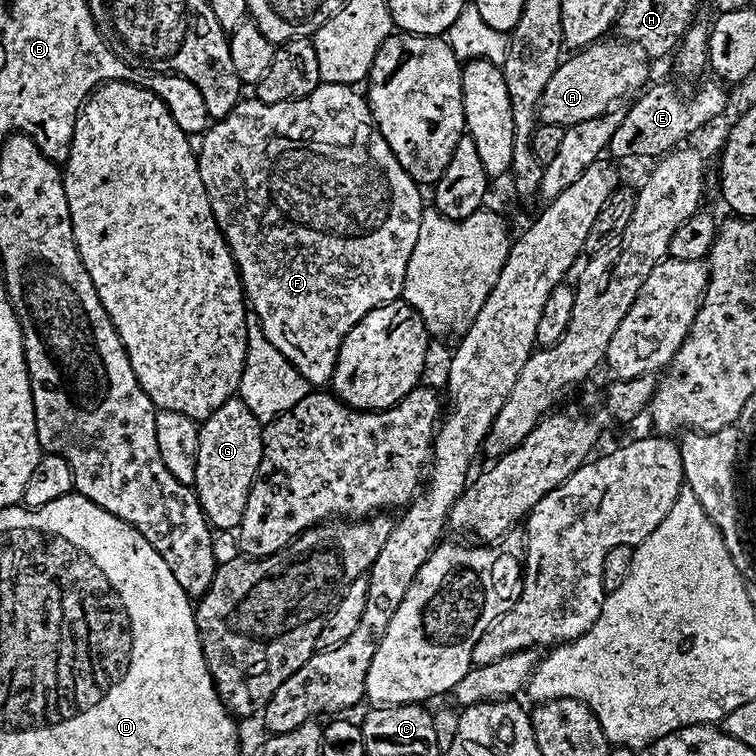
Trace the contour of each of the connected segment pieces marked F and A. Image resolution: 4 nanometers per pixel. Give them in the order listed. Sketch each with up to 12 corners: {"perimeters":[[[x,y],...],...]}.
{"perimeters":[[[350,84],[241,99],[200,177],[264,337],[324,386],[426,205]],[[601,39],[561,59],[540,96],[543,123],[587,125],[649,61]]]}

